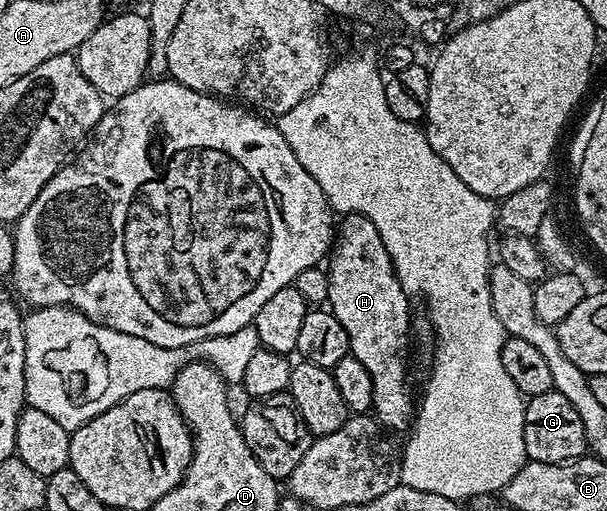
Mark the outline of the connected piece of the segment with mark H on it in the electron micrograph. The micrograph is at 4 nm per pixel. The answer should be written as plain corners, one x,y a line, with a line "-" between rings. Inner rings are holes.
346,215
336,224
335,242
327,256
329,273
328,310
339,317
339,325
347,329
349,334
349,354
356,357
371,373
373,386
372,414
381,427
390,432
404,432
415,418
415,399
409,396
409,371
405,368
404,351
409,347
409,303
406,295
393,272
393,262
387,253
387,245
383,245
383,237
379,237
379,229
367,217
362,215

